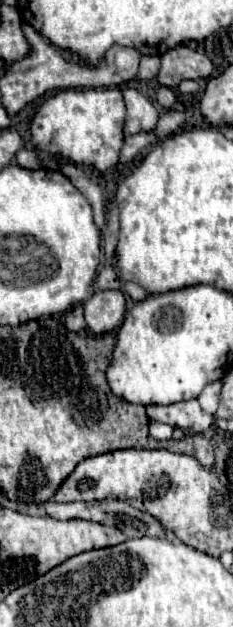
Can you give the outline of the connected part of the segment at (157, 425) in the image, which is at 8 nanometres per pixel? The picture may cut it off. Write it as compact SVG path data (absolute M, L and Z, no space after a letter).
M151 422L149 432L151 432L151 436L157 438L157 440L169 440L171 434L173 434L173 426L161 424L161 422Z

